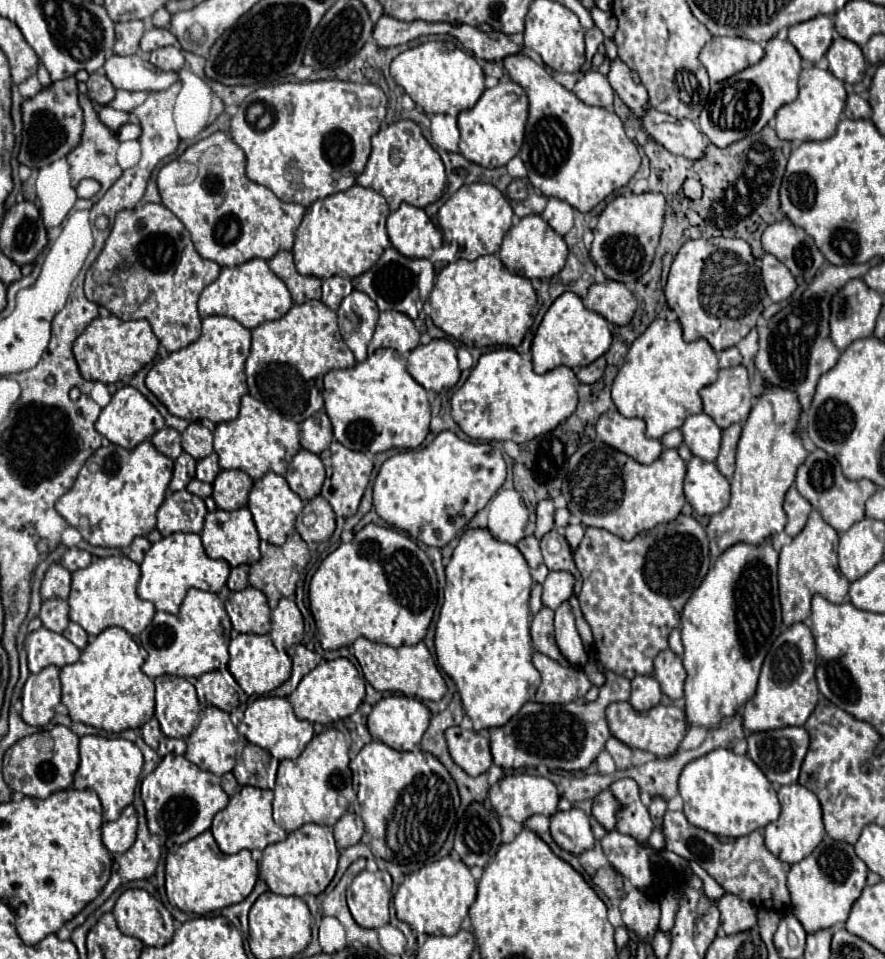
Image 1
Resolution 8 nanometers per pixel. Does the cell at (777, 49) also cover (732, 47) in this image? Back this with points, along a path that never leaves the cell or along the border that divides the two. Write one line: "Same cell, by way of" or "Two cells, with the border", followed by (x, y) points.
Two cells, with the border (711, 84), (722, 82), (742, 72), (745, 68), (761, 62), (763, 56), (765, 56), (764, 45)

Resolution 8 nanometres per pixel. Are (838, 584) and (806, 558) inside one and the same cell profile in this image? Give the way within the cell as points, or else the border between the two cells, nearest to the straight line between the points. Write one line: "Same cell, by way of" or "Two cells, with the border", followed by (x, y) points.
Same cell, by way of (837, 585), (816, 555)

